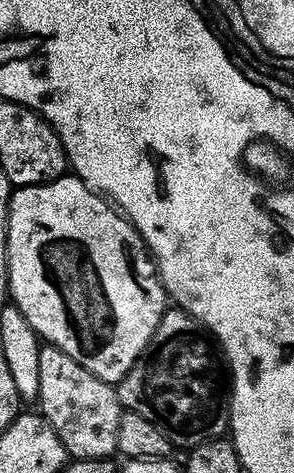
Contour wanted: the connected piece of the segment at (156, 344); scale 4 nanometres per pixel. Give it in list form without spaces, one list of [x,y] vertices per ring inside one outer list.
[[[177,306],[167,307],[162,321],[156,326],[148,346],[136,358],[132,370],[116,385],[118,400],[127,412],[135,412],[143,418],[157,420],[160,430],[174,448],[192,449],[206,440],[217,440],[227,435],[230,427],[230,403],[232,402],[232,377],[223,352],[214,335],[198,321]]]

